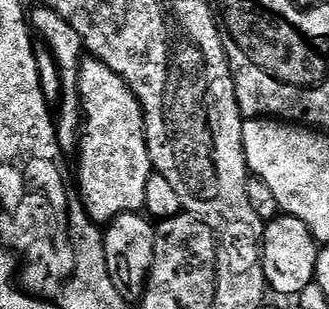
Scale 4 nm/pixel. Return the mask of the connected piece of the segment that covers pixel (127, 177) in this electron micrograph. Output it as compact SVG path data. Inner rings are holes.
M85 58L81 61L81 69L77 75L77 93L81 95L81 114L83 131L76 157L75 176L79 181L79 191L85 201L85 211L93 223L108 226L115 218L126 216L129 212L140 213L147 198L147 182L153 177L153 163L147 148L145 133L145 112L141 109L141 97L129 89L129 84L122 76L115 74L111 66L107 66L96 58Z

